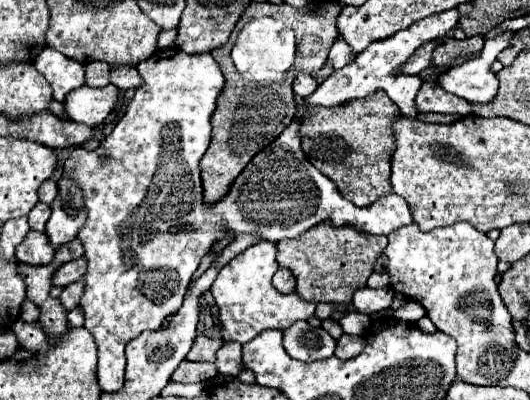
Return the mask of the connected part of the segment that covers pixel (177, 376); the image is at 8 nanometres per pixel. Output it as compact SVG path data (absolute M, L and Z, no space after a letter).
M182 361L178 369L172 373L172 381L176 383L198 383L198 381L210 381L218 375L218 369L214 363L204 361Z

